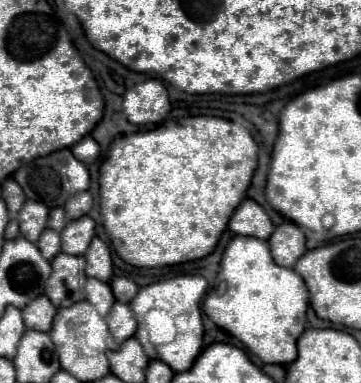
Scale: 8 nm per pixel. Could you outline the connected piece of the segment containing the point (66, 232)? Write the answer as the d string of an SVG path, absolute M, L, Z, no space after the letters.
M89 216L69 220L61 230L61 250L67 254L85 254L95 236L95 222Z

